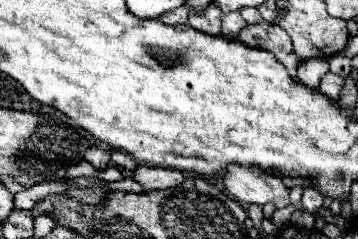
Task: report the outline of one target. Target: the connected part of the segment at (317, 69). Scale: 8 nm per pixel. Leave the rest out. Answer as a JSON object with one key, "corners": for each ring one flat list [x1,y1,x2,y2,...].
{"corners":[[321,58,305,60,297,68,297,80,303,82,311,90,319,90,319,82,321,82,321,78,323,78,325,72,329,72,327,60,321,60]]}

